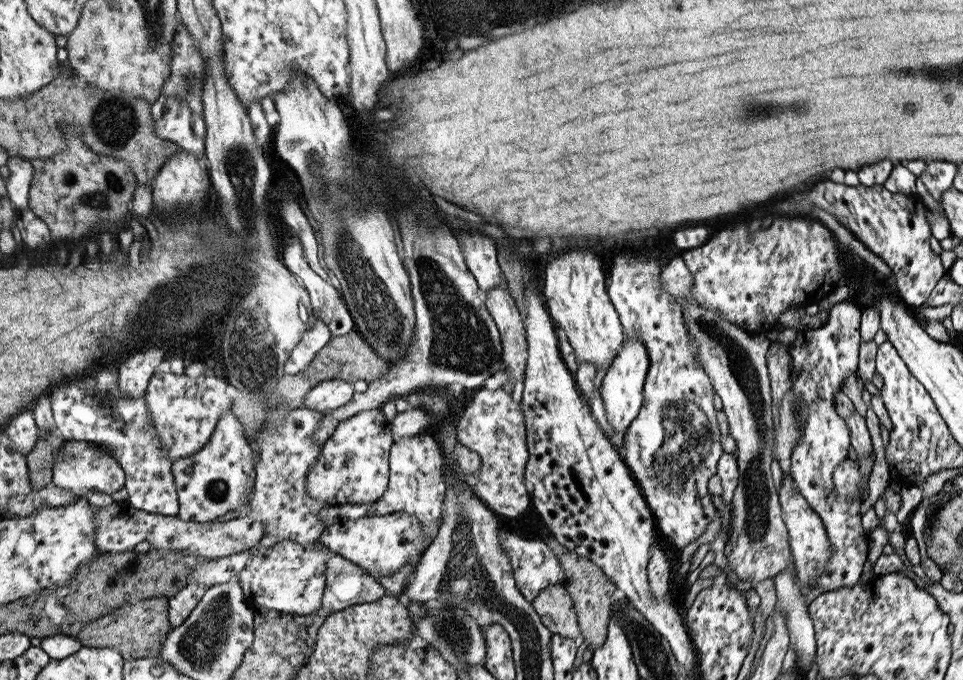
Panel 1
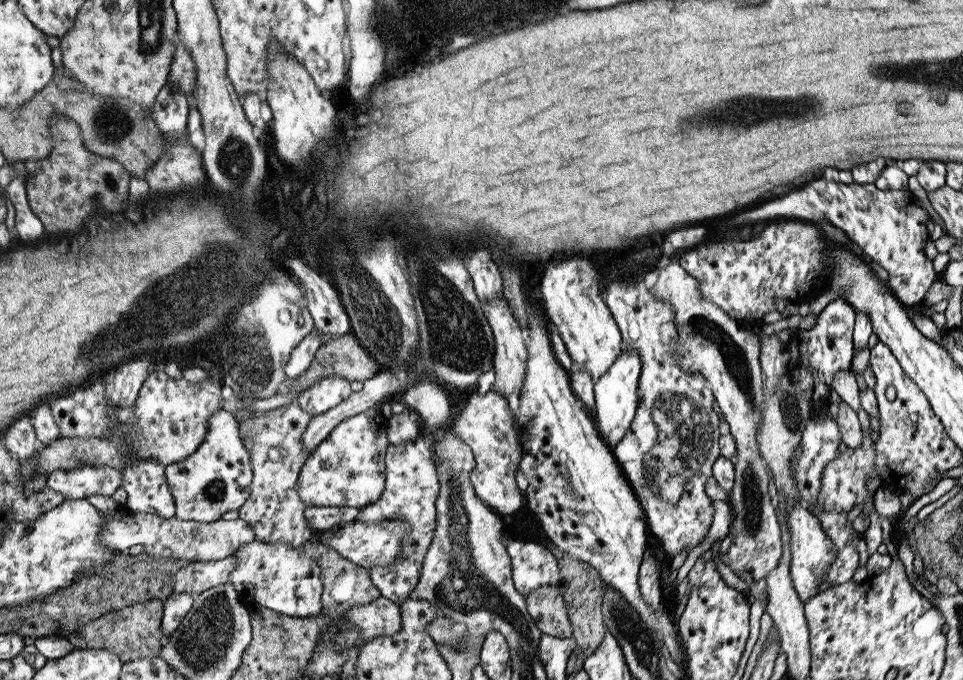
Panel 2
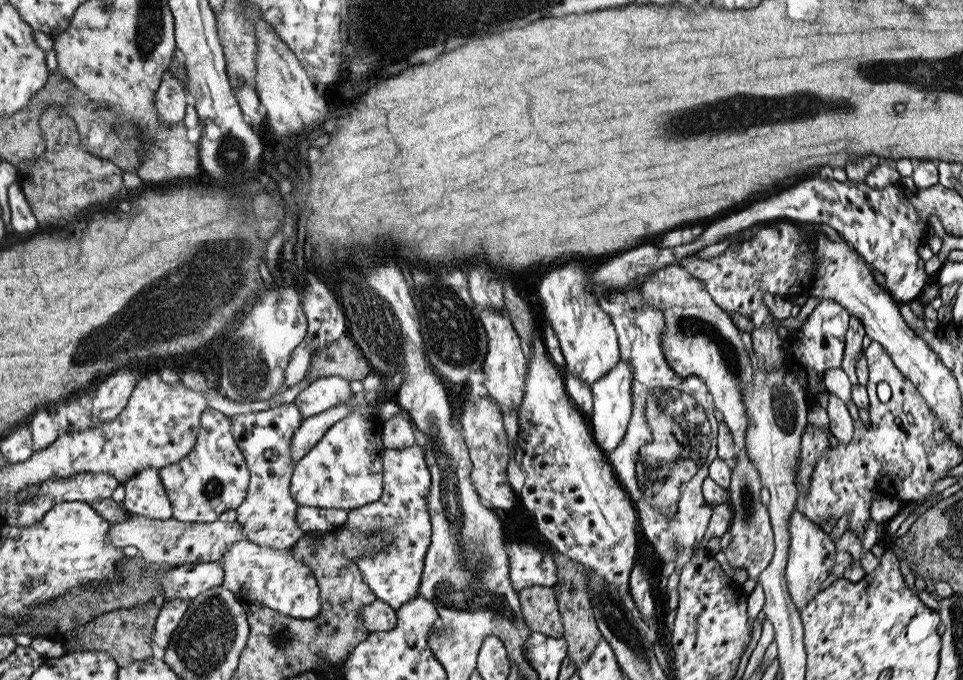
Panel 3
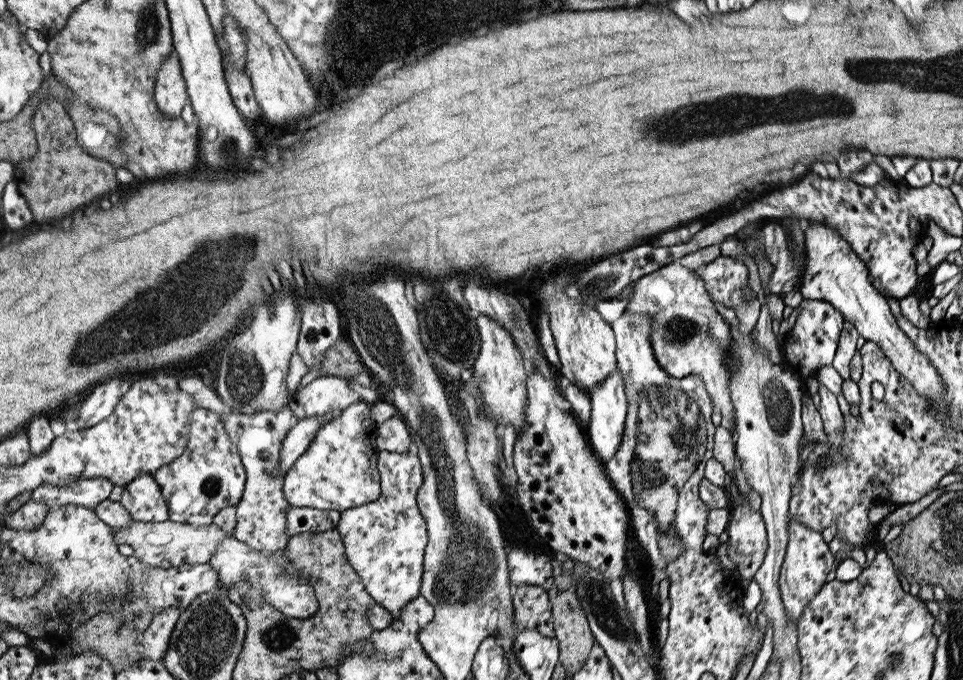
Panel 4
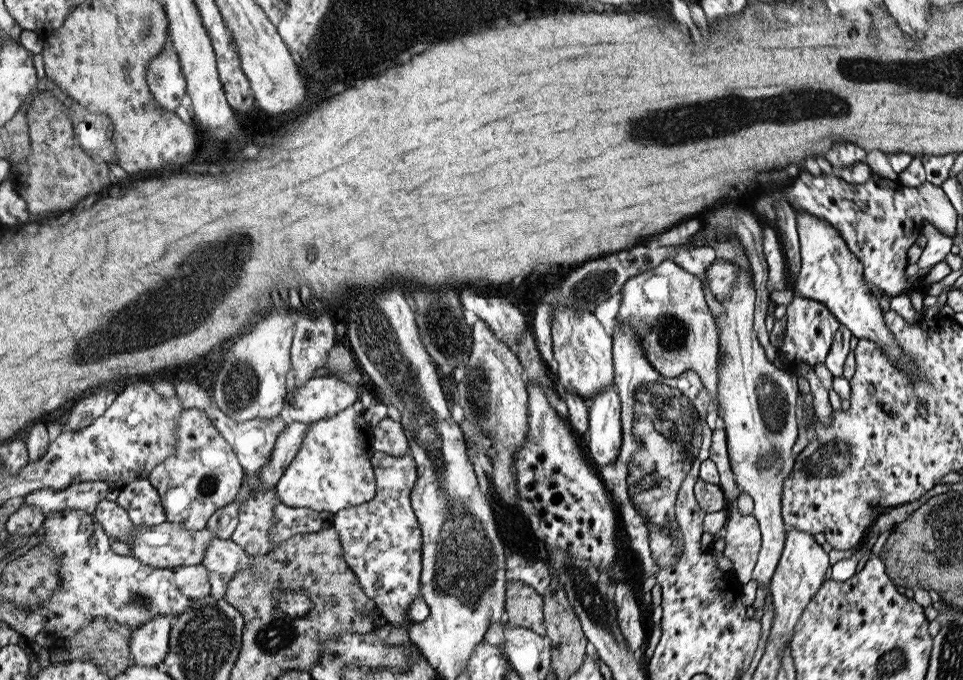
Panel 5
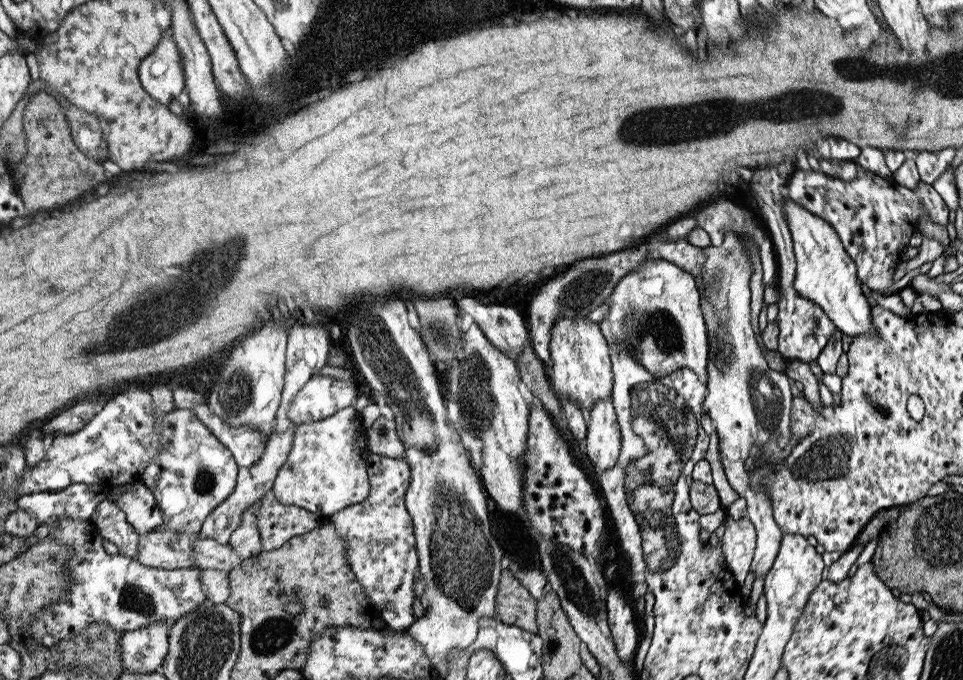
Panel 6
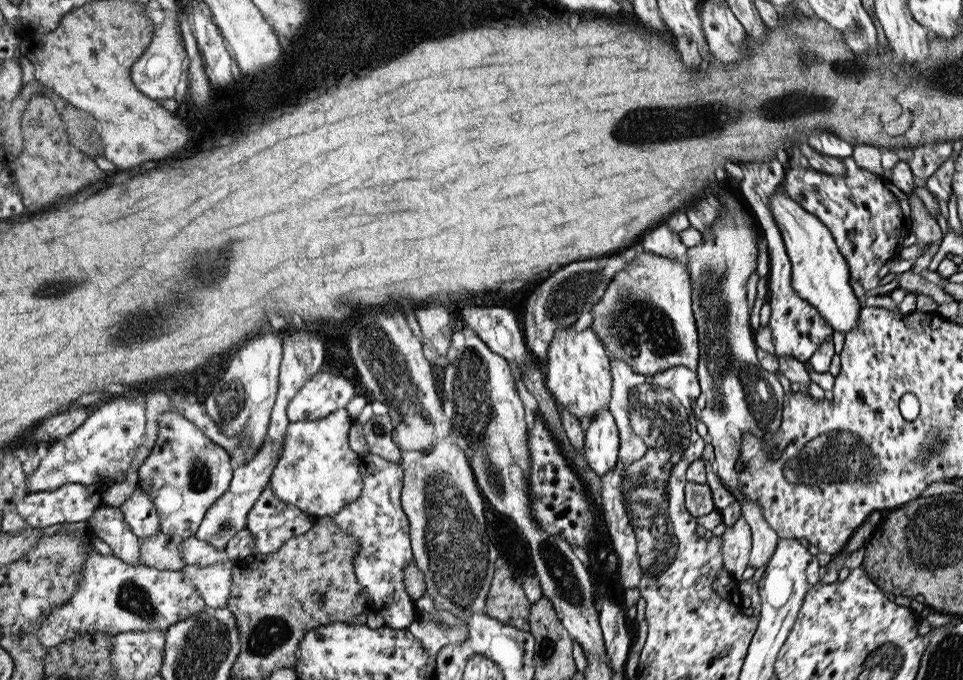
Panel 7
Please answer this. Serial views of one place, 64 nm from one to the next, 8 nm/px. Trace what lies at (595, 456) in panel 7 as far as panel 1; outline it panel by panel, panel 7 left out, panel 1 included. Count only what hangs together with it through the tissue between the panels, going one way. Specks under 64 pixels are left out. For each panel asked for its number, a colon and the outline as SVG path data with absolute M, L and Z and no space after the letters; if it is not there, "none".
1: M629 338L625 340L625 344L621 344L621 350L617 352L617 360L613 360L609 370L605 372L599 394L601 394L605 418L615 434L623 434L629 428L629 424L633 424L633 420L639 416L645 400L643 386L649 376L649 368L651 368L651 358L645 348L645 342L641 342L641 338Z
2: M623 350L621 356L617 358L617 364L613 364L613 368L605 372L605 376L595 380L593 396L595 396L597 414L593 416L593 420L597 424L597 430L601 430L601 438L609 442L609 448L617 448L617 444L621 444L621 438L625 436L625 432L629 432L631 422L637 414L637 408L639 408L637 390L639 390L641 372L643 372L641 354L633 350Z
3: M619 360L619 364L613 366L613 372L609 372L609 376L603 376L595 384L591 384L591 394L593 394L593 412L587 420L593 426L591 430L603 454L609 456L613 450L617 450L625 432L629 430L629 420L633 414L633 366Z
4: M613 372L613 376L605 378L601 384L597 384L591 392L591 418L587 424L587 434L589 434L589 442L593 444L593 452L595 456L607 464L615 454L617 448L621 444L623 438L623 424L625 424L625 416L627 416L627 400L625 400L625 392L623 392L623 380L619 376L619 372Z
5: M615 380L605 392L593 396L587 408L589 426L583 438L585 454L597 468L603 468L617 460L621 448L621 410Z
6: M601 400L587 412L587 436L581 444L597 474L613 468L621 452L621 434L613 412L613 400Z

